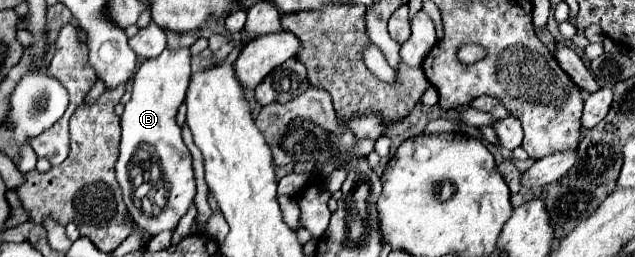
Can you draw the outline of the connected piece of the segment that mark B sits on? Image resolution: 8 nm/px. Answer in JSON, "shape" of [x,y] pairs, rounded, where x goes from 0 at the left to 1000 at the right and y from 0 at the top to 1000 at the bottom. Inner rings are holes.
{"shape":[[[294,183],[260,191],[250,222],[222,245],[209,292],[206,393],[191,447],[191,564],[181,634],[181,696],[209,860],[235,914],[272,899],[282,844],[307,774],[307,689],[301,595],[288,556],[285,494],[276,479],[282,409],[301,315],[301,206]]]}

